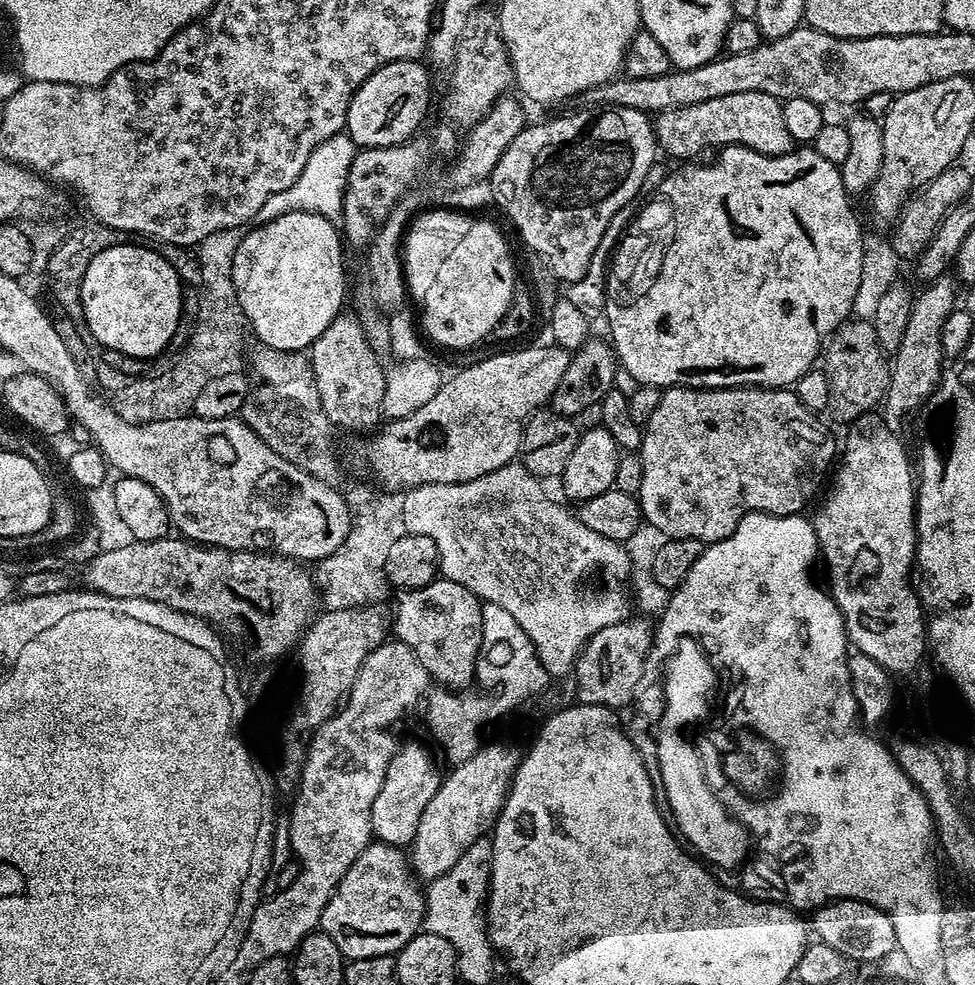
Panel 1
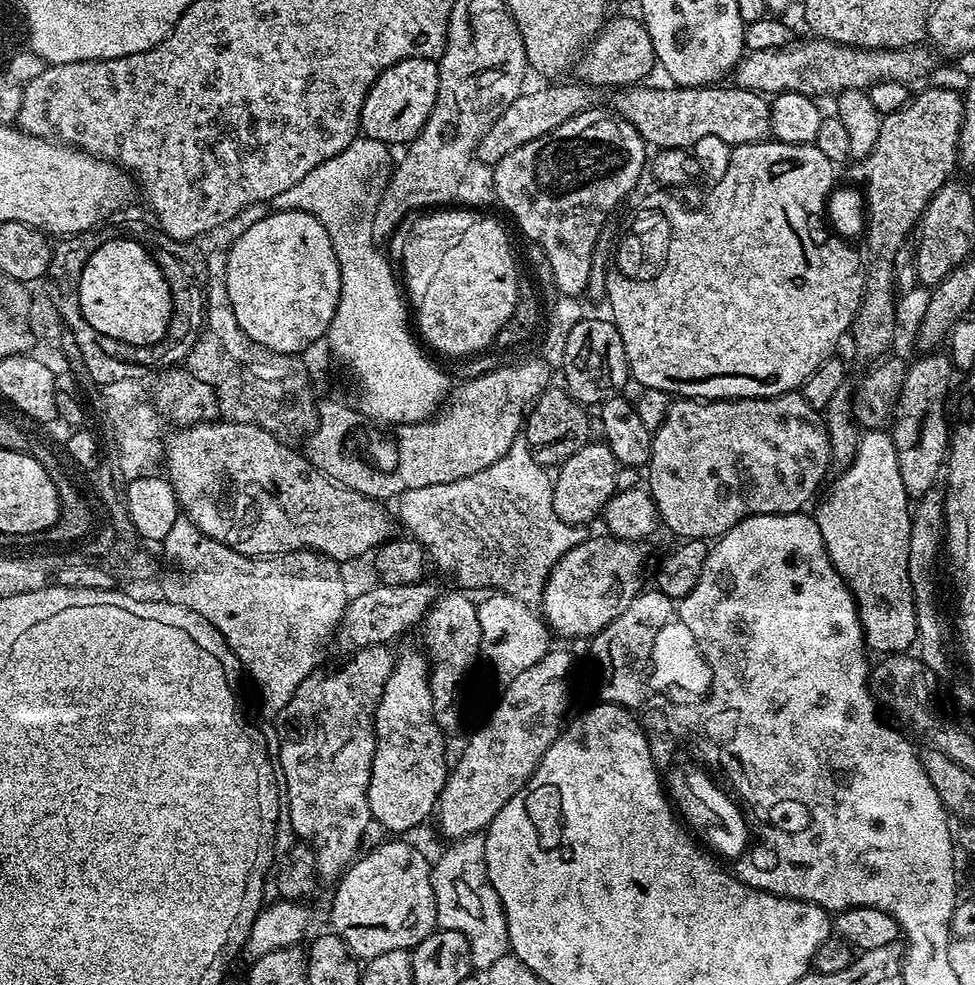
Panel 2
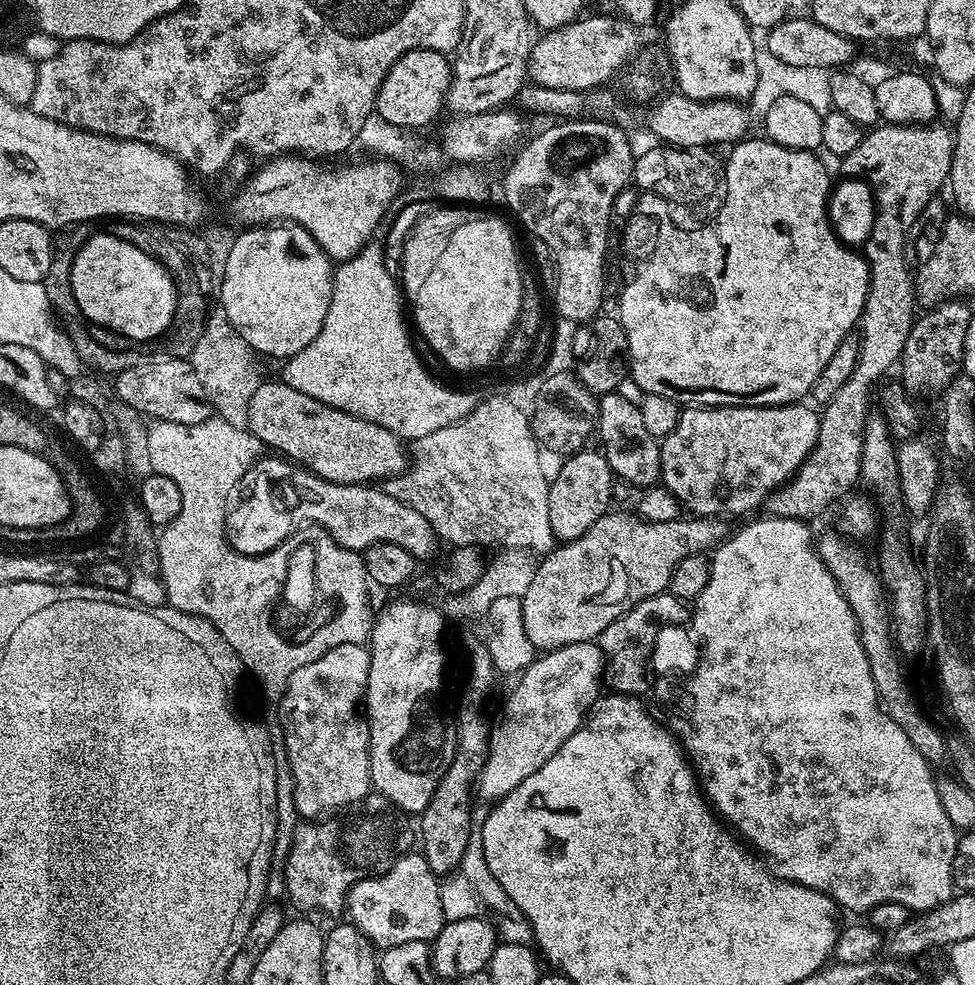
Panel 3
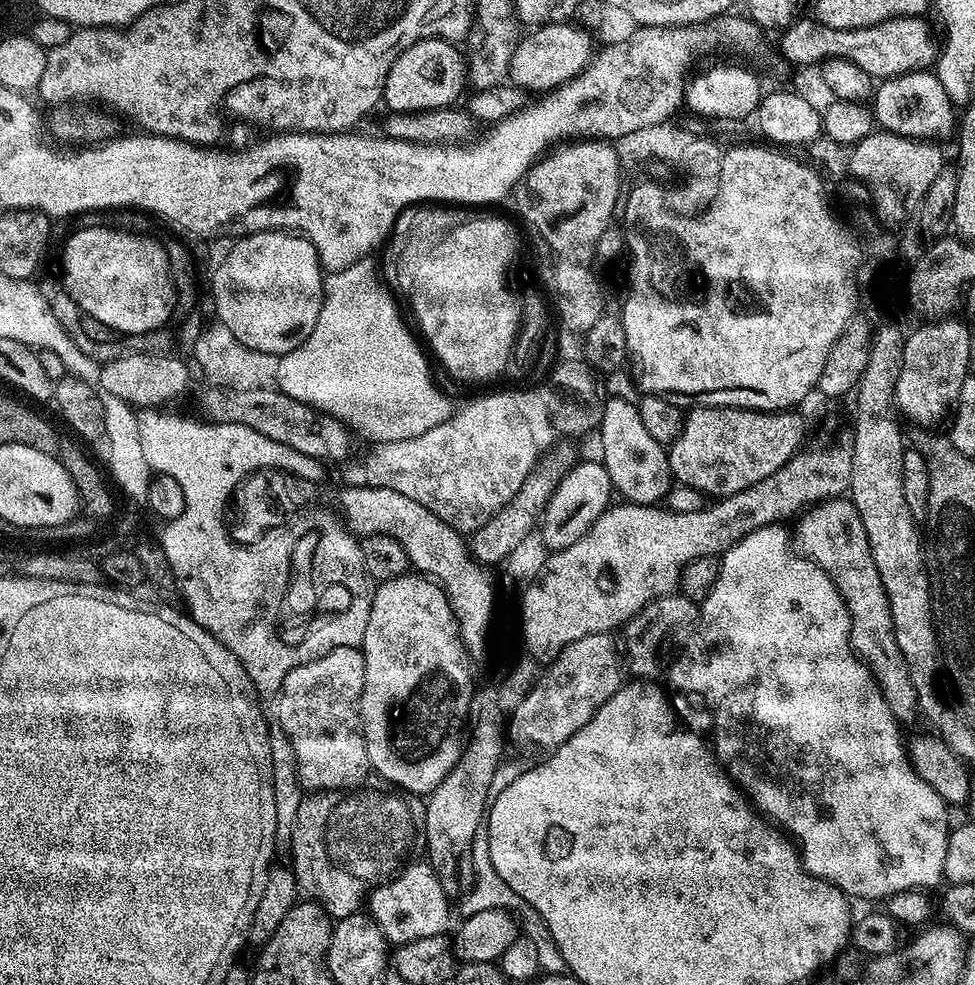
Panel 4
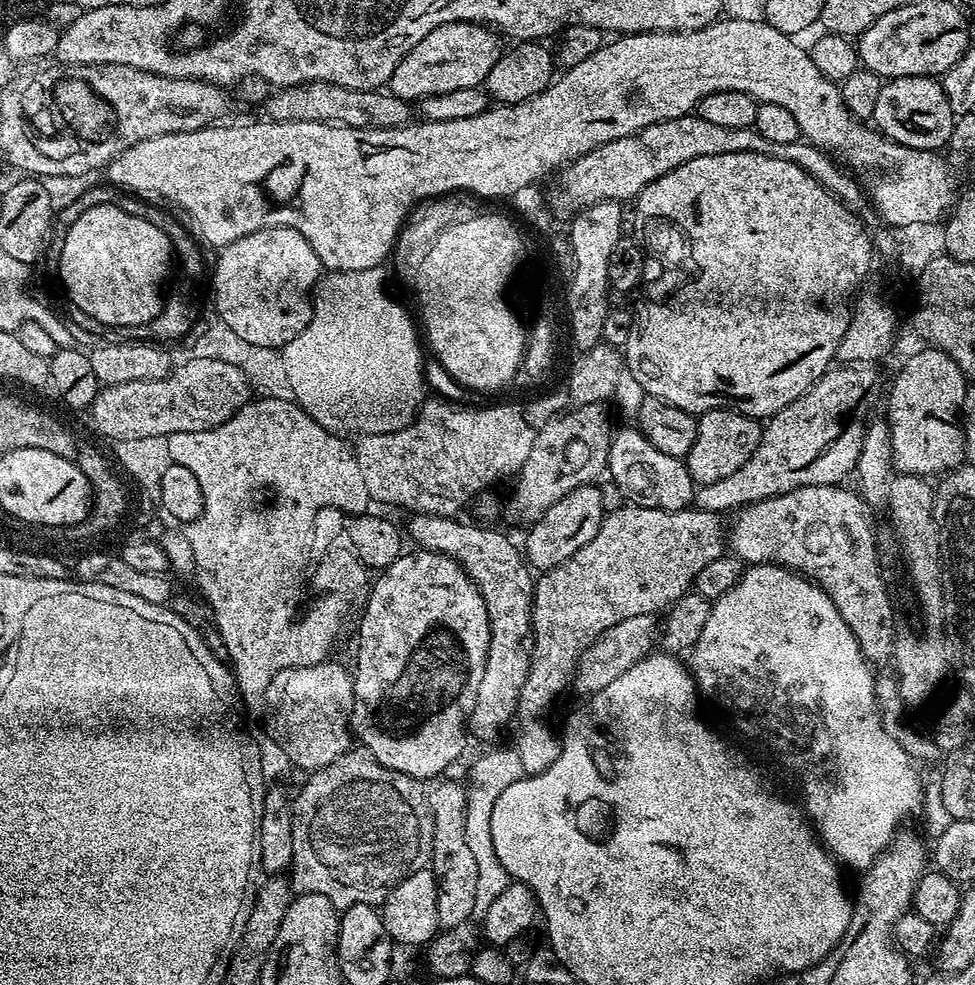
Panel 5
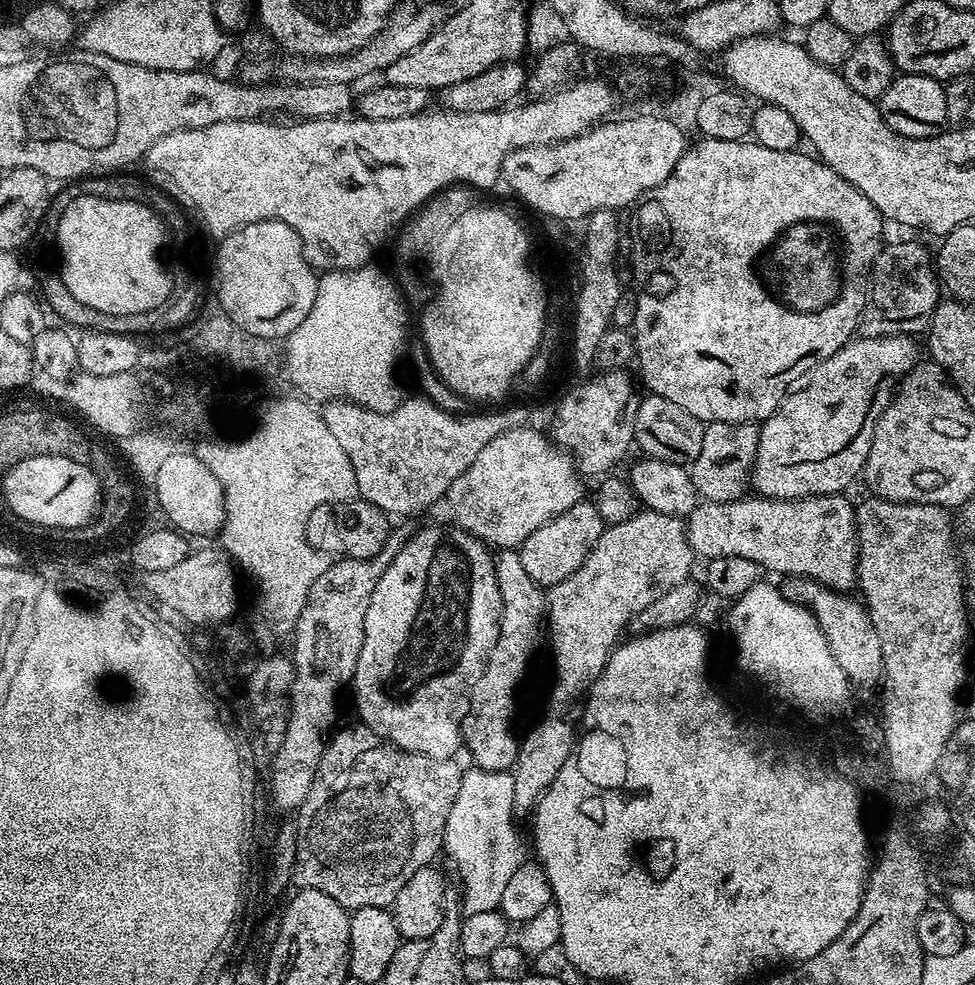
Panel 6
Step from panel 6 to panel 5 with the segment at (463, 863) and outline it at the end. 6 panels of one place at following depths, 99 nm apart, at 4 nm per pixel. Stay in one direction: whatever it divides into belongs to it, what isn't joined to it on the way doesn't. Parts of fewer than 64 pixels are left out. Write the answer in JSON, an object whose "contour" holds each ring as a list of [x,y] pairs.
{"contour":[[[515,747],[496,748],[493,752],[484,752],[468,772],[466,787],[468,801],[466,802],[466,842],[470,842],[470,851],[478,866],[478,898],[474,902],[474,913],[482,914],[506,890],[510,877],[498,862],[498,854],[494,854],[494,838],[490,838],[490,814],[494,814],[494,802],[506,786],[518,782],[525,775],[522,758],[518,758]]]}

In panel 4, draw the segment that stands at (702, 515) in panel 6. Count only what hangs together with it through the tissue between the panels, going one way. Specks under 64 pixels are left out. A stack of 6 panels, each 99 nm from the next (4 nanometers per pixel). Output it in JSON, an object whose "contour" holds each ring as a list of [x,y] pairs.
{"contour":[[[848,498],[822,500],[808,508],[796,522],[795,551],[807,560],[813,560],[834,582],[852,619],[852,650],[872,672],[893,718],[898,722],[917,718],[918,694],[907,672],[906,658],[898,648],[890,600],[872,557],[870,542],[867,541],[866,529],[858,510]]]}

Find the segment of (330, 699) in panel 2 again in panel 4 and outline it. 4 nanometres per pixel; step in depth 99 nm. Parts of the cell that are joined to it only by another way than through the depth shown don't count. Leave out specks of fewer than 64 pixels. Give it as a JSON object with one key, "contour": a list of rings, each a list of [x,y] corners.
{"contour":[[[335,648],[330,650],[322,658],[318,658],[314,662],[306,662],[306,666],[298,666],[294,670],[290,670],[286,674],[286,678],[280,687],[279,696],[275,697],[276,718],[275,723],[285,732],[286,738],[289,739],[290,746],[293,747],[294,758],[296,759],[297,778],[300,786],[304,790],[337,790],[336,788],[351,789],[364,775],[369,775],[370,765],[368,755],[366,754],[366,746],[364,745],[364,736],[360,732],[360,699],[362,698],[362,690],[364,689],[364,654],[360,648]]]}

